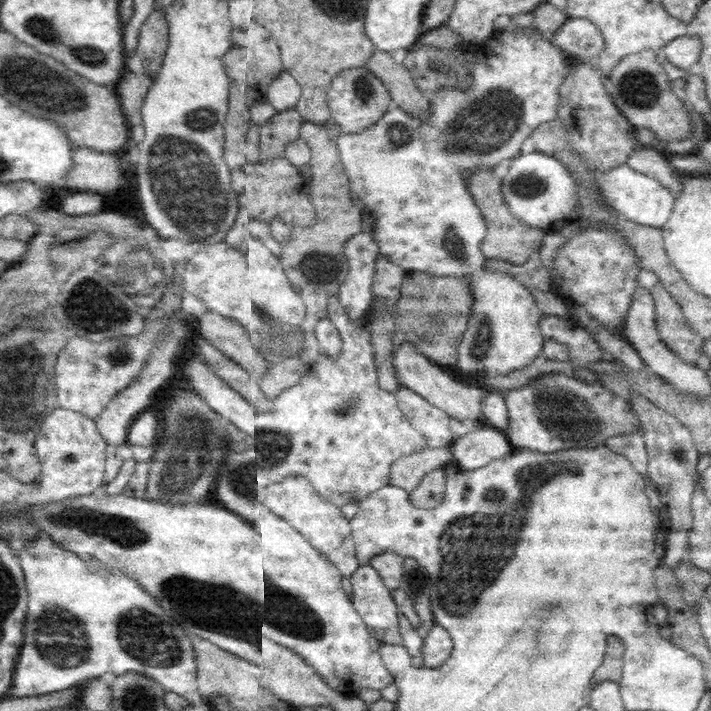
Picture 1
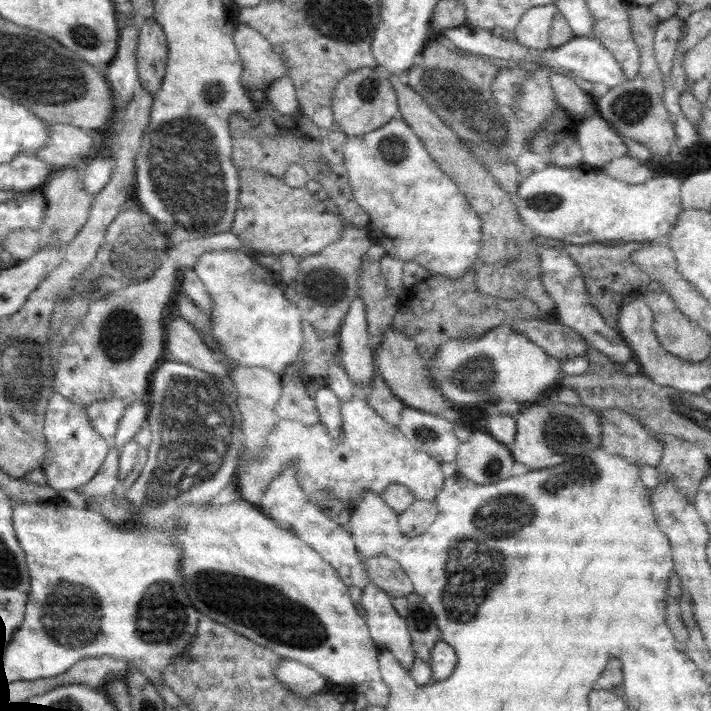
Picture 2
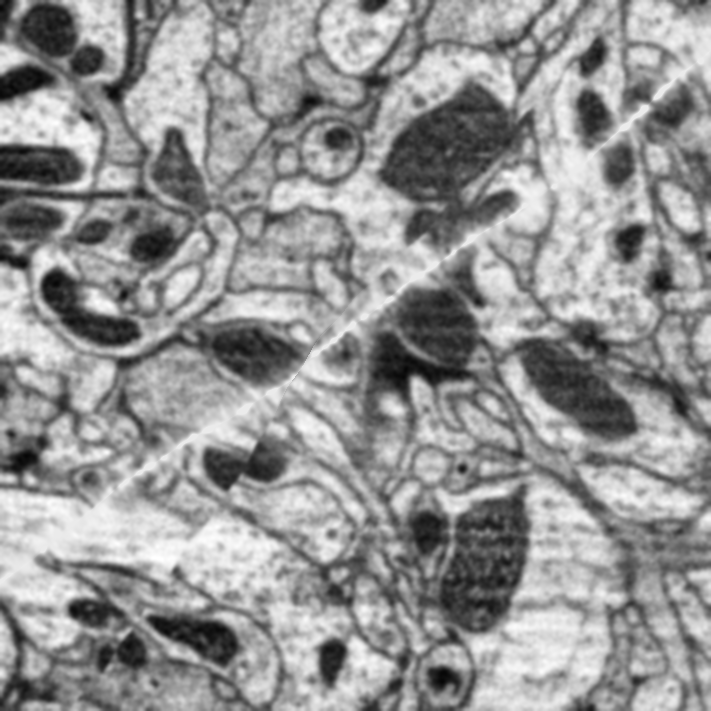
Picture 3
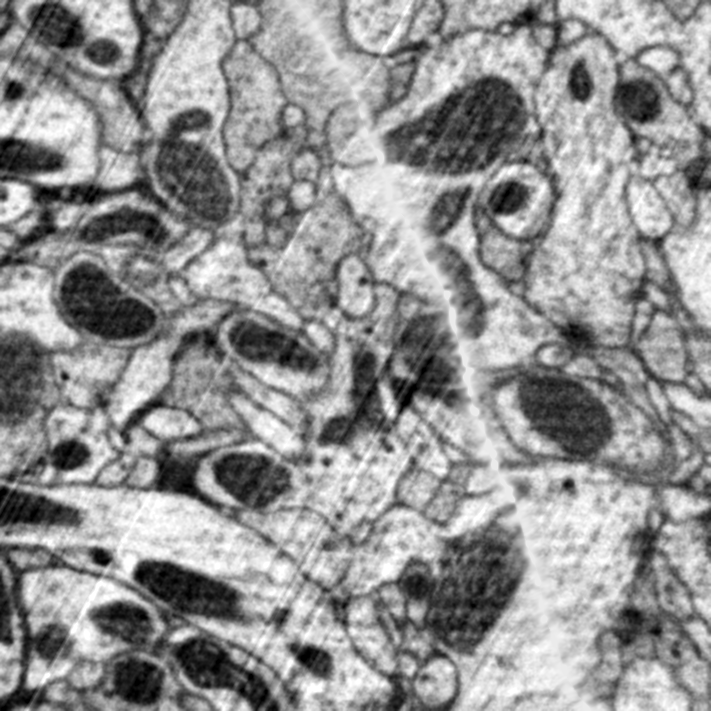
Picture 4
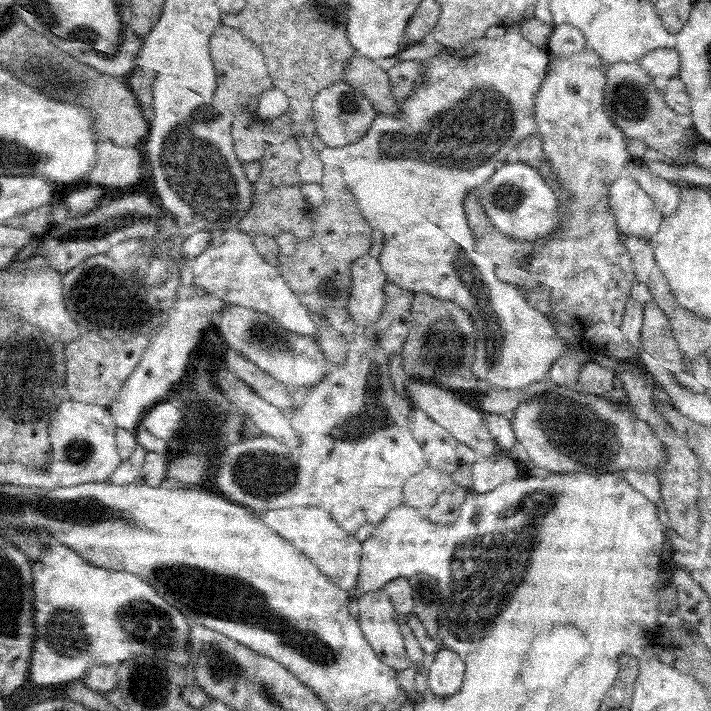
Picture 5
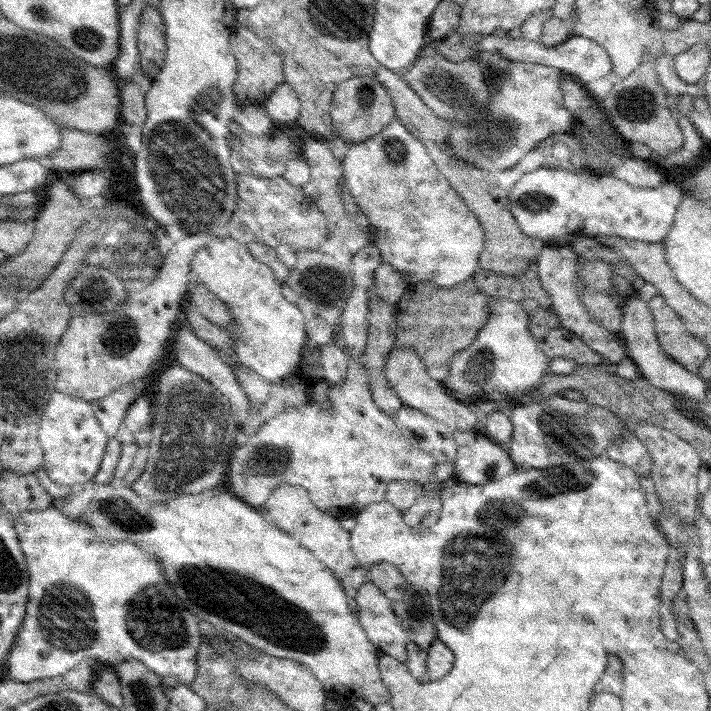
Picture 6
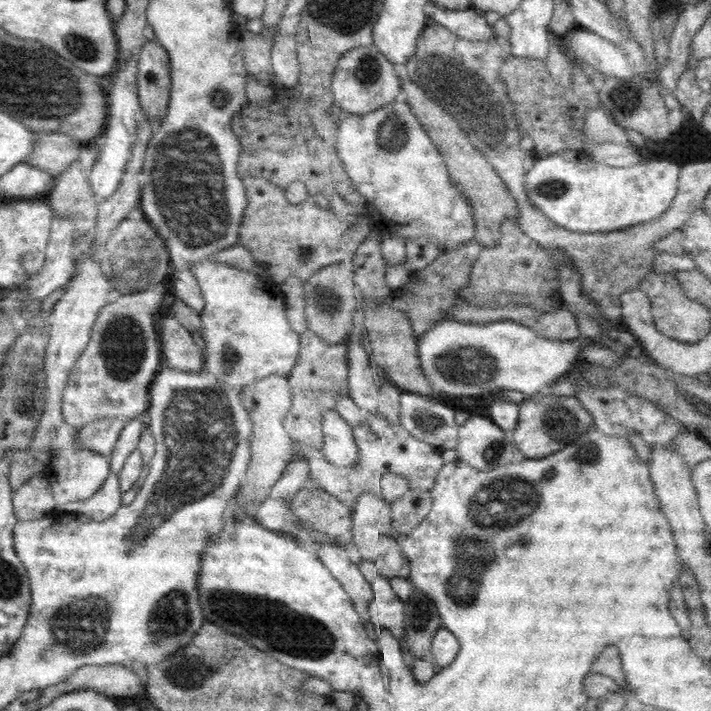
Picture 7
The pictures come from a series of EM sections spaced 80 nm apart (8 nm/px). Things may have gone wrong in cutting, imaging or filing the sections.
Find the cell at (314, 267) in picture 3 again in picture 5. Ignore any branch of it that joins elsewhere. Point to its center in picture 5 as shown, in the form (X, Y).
(369, 300)

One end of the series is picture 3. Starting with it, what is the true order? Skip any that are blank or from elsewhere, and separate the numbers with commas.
3, 4, 5, 1, 6, 2, 7

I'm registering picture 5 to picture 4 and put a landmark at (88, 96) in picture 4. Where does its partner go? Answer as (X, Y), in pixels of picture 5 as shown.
(96, 93)

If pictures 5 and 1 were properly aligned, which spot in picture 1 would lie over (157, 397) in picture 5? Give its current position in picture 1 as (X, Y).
(145, 407)

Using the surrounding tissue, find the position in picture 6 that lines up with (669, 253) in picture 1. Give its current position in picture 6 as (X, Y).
(669, 269)

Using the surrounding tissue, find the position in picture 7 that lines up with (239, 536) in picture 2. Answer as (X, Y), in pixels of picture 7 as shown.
(241, 549)

